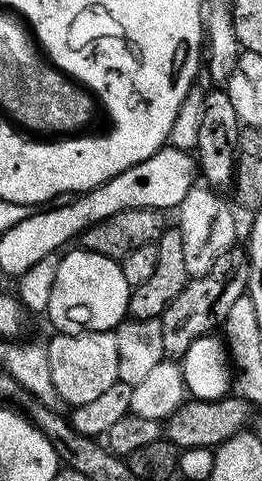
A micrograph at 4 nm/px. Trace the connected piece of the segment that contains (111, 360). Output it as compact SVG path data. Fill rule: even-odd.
M87 331L86 333L57 333L47 341L45 350L47 363L51 363L51 383L66 406L82 405L94 401L103 391L108 391L117 381L119 375L119 351L115 344L113 331Z

